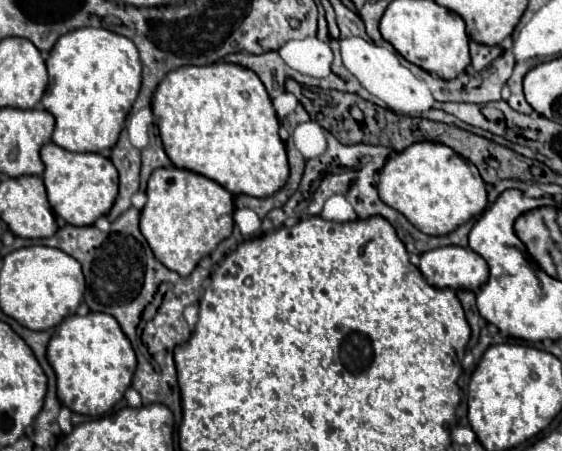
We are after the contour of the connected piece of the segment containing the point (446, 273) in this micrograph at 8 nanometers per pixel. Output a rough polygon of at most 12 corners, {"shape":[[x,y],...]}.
{"shape":[[470,247],[420,255],[434,287],[478,291],[486,261]]}

